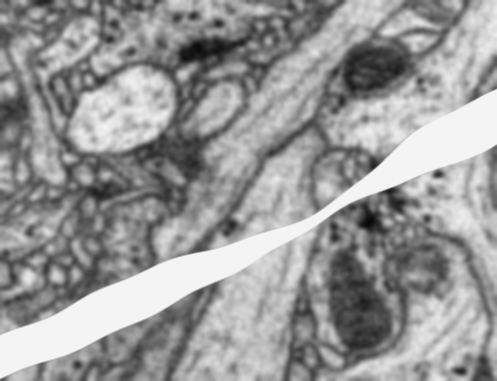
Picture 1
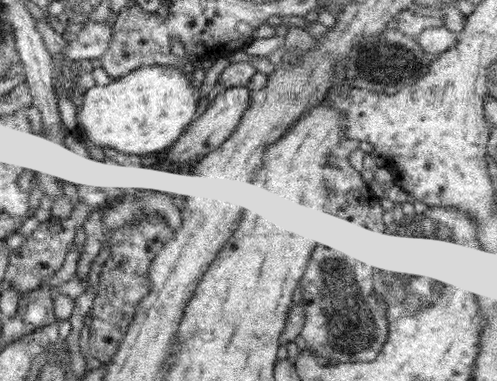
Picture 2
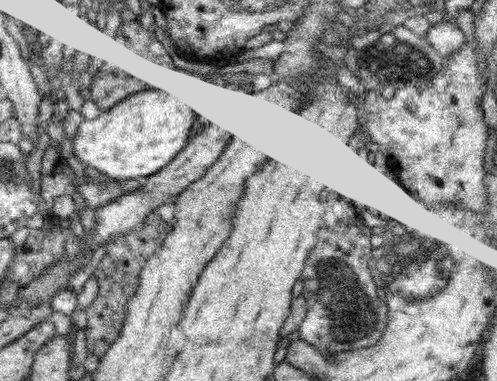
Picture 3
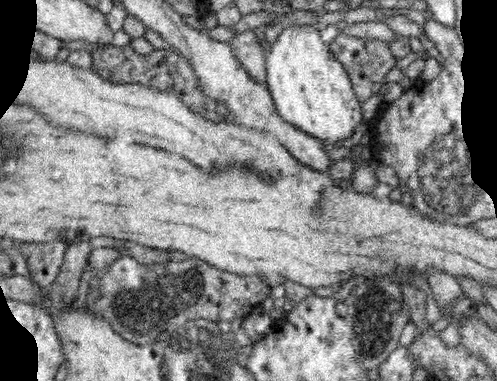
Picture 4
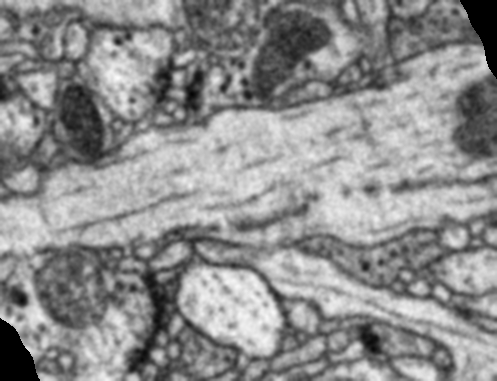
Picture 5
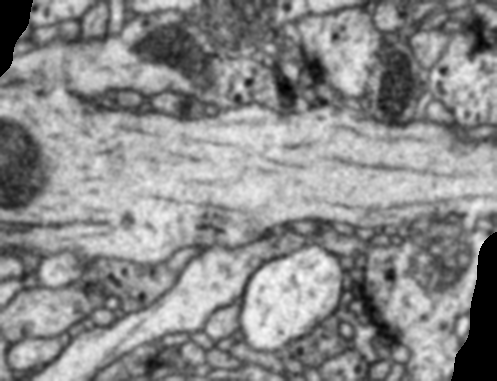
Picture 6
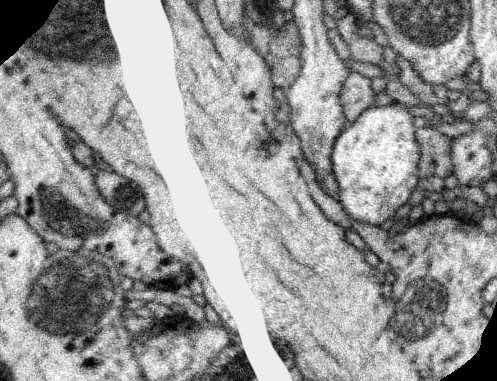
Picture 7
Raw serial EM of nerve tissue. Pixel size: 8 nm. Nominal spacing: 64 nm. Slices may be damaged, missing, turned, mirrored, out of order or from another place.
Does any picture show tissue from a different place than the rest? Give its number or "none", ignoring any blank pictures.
none

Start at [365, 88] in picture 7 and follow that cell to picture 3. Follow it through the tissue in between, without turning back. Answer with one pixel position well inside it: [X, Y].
[94, 195]

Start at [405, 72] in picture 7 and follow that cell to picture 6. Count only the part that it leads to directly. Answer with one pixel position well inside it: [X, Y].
[267, 380]

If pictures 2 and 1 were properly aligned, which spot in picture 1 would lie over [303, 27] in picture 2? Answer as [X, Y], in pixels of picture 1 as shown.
[292, 32]

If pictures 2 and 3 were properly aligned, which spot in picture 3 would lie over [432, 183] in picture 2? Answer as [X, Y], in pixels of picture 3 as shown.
[432, 189]

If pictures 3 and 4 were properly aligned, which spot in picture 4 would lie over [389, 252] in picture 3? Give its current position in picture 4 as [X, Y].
[212, 340]

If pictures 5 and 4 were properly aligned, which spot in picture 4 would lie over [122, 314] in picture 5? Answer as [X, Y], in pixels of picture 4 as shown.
[415, 132]

